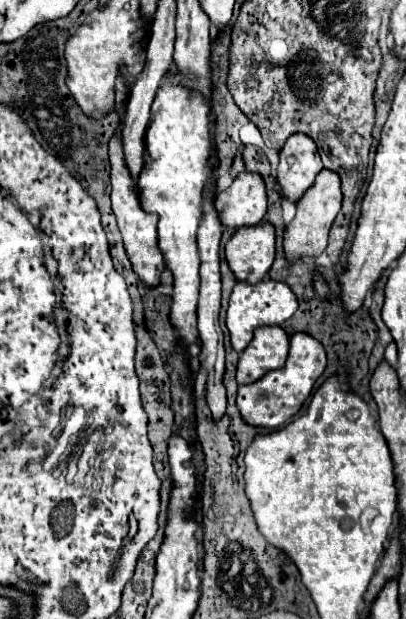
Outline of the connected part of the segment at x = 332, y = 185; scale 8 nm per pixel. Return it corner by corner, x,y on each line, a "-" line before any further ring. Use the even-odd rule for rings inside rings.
323,168
319,178
315,178
315,186
311,186
311,190
307,190
307,194
297,202
297,214
285,230
287,258
291,258
291,260
303,258
303,256
317,258
325,250
329,230
333,226
335,216
341,210
341,200
343,200
343,194
341,194
341,186
339,186
339,174
335,174
335,170

